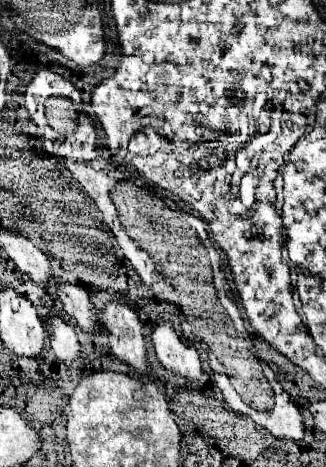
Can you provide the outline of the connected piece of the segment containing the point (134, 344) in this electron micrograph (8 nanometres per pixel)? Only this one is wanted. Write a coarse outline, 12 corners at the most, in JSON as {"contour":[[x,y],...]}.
{"contour":[[123,302],[97,320],[111,352],[145,374],[143,324]]}

